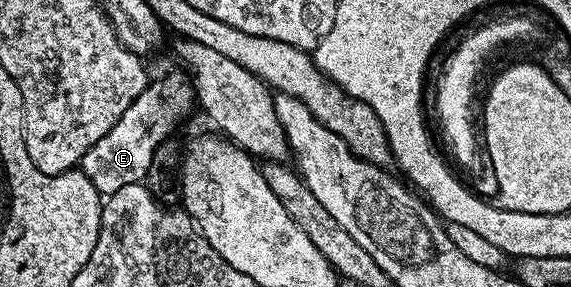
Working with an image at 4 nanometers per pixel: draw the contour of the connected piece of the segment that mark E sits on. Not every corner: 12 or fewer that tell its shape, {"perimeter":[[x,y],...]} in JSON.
{"perimeter":[[183,71],[153,79],[79,167],[101,197],[141,183],[194,108]]}

